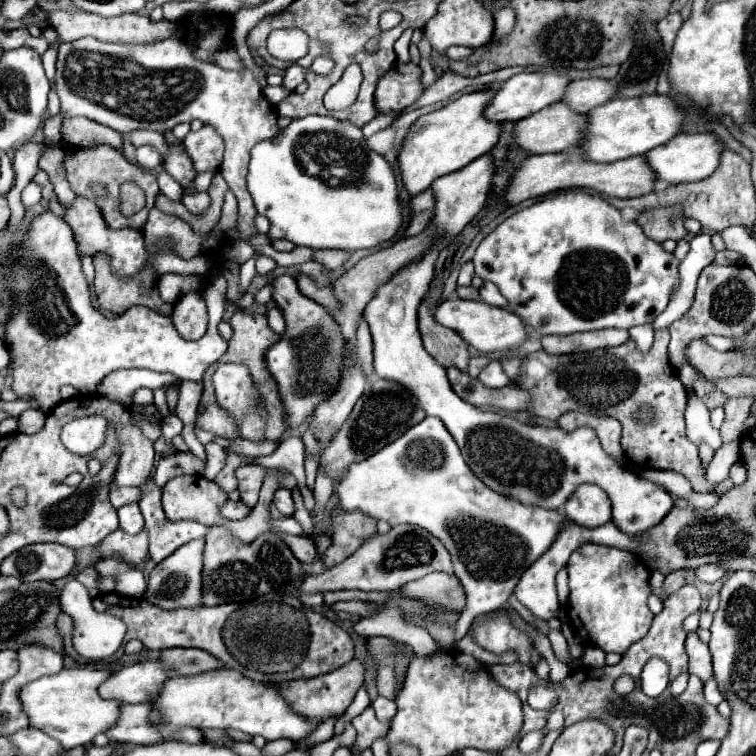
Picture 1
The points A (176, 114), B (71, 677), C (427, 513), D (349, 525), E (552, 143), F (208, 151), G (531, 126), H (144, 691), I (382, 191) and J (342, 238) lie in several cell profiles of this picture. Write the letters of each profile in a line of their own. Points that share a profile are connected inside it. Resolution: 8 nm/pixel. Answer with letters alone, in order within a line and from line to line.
A
B
C
D
E G
F
H
I J

